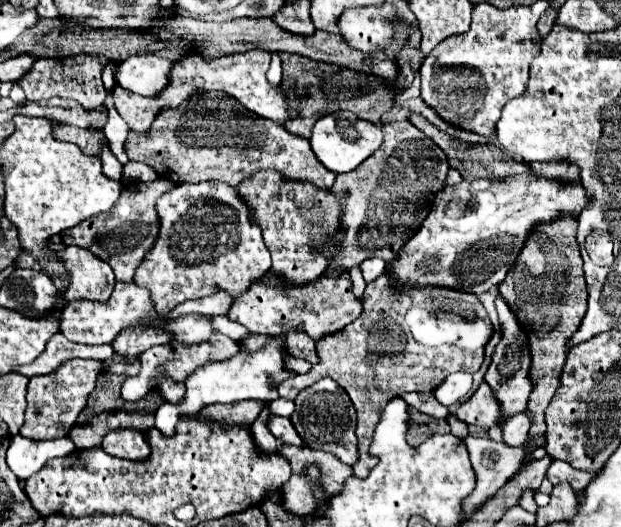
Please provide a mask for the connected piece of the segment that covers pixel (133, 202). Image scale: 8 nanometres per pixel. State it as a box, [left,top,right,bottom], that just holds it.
[61,177,175,283]

